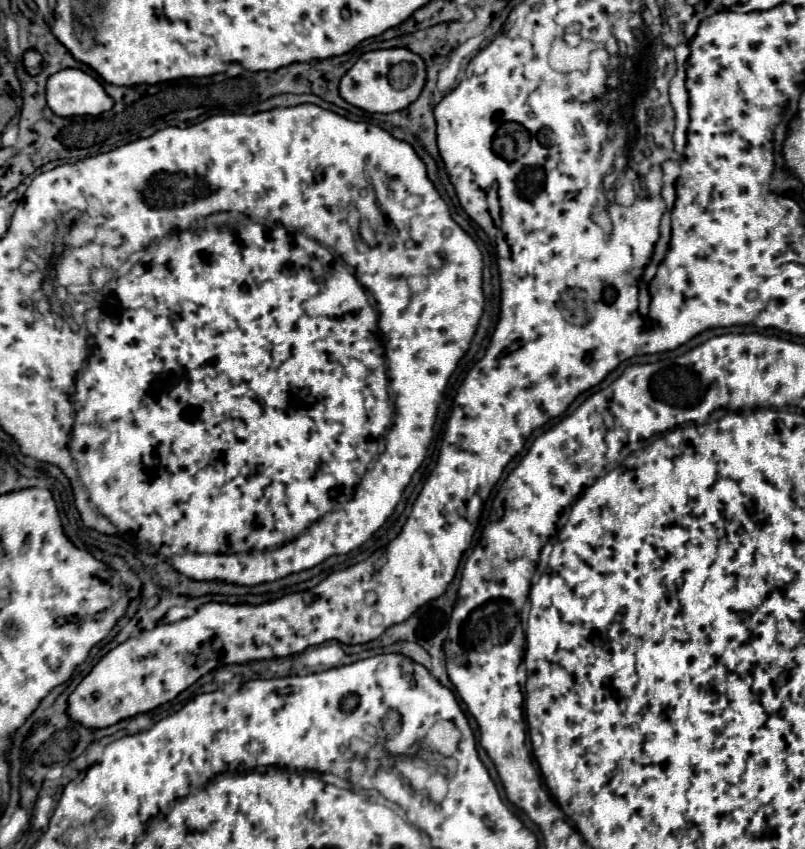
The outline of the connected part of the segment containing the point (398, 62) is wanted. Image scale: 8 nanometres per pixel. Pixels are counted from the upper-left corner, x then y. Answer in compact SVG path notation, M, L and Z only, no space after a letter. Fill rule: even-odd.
M391 48L363 54L353 64L353 68L341 78L339 94L345 102L365 112L389 114L403 110L411 102L415 102L423 86L425 86L425 64L421 56L409 52L407 48Z

